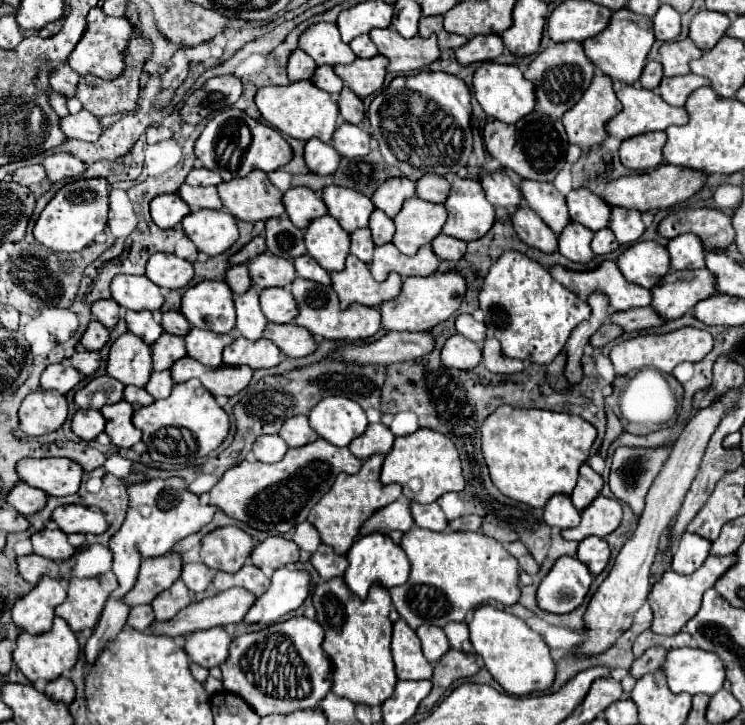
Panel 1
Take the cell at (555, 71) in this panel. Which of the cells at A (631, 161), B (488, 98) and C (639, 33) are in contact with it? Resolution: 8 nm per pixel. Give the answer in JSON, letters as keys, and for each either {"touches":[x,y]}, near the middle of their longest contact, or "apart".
{"A":"apart","B":{"touches":[533,88]},"C":{"touches":[588,58]}}

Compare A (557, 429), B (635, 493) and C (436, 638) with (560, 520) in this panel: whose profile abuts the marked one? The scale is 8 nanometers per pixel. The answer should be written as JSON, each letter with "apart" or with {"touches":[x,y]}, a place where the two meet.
{"A":{"touches":[554,496]},"B":"apart","C":"apart"}

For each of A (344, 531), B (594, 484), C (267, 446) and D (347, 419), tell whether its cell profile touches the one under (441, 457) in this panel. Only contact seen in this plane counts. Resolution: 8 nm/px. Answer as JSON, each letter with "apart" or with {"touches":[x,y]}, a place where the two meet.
{"A":{"touches":[389,483]},"B":"apart","C":"apart","D":"apart"}

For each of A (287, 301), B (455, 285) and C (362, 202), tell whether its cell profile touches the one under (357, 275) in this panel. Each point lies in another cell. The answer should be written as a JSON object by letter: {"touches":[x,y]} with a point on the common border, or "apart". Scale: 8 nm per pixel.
{"A":"apart","B":{"touches":[396,296]},"C":"apart"}

